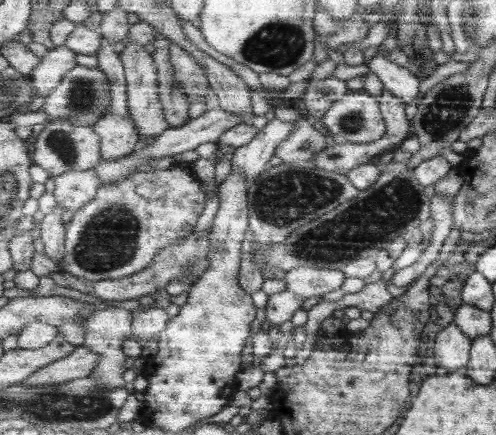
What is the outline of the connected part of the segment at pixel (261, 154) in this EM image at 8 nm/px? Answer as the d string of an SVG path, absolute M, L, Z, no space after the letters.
M274 117L262 127L256 136L246 144L236 149L233 160L233 172L242 172L251 182L262 171L269 158L275 155L276 148L296 130L294 122L284 122Z

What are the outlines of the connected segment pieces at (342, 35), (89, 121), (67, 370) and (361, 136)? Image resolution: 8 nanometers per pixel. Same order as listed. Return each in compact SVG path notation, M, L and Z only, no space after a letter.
M320 8L316 11L315 28L320 34L317 38L325 45L325 48L336 50L338 46L347 42L353 43L364 39L370 25L358 11L344 19L335 18L330 12Z
M78 65L70 71L60 86L55 88L50 96L46 97L43 110L49 115L49 121L70 120L74 126L95 126L99 123L112 106L112 78L104 69Z
M86 346L78 347L74 354L40 369L23 382L28 388L44 388L48 384L62 384L92 376L103 357Z
M349 90L321 120L337 141L354 145L374 142L387 131L378 97L364 90Z

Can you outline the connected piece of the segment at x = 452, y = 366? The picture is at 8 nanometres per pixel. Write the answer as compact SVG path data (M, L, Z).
M453 322L445 326L435 339L434 362L436 366L442 366L444 372L456 371L462 366L467 366L470 362L472 342L471 338L466 336L462 329Z

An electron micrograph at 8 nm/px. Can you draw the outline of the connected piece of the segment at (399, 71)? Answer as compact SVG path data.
M380 53L374 56L367 64L371 72L380 78L384 89L392 92L394 96L404 99L408 104L412 99L419 99L419 86L421 79L407 67L402 67L382 57Z

